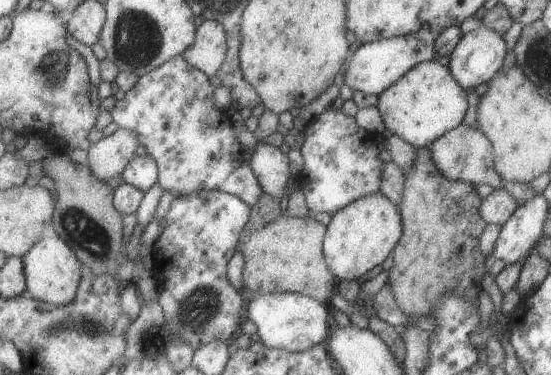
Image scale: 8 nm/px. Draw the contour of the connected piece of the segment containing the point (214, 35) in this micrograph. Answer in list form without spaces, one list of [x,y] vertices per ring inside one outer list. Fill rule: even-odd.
[[[204,20],[199,26],[198,40],[189,51],[184,53],[191,65],[202,69],[210,77],[218,76],[226,63],[229,39],[223,23]]]

